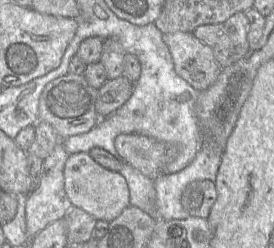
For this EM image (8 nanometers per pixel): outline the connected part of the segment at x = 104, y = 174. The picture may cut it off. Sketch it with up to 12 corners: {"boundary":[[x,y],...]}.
{"boundary":[[86,152],[68,156],[72,206],[110,223],[130,206],[125,177]]}

